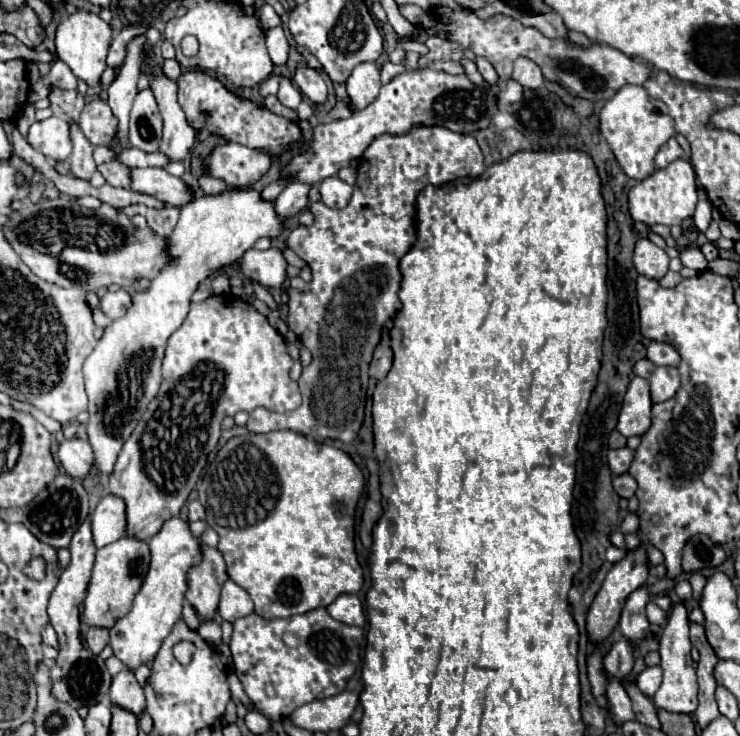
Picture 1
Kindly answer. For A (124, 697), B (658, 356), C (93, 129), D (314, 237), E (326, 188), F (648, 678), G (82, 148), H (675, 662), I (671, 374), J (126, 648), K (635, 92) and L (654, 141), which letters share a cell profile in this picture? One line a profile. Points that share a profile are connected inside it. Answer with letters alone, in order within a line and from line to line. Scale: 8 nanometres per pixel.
A
B
C
D
E
F
G
H
I
J
K L

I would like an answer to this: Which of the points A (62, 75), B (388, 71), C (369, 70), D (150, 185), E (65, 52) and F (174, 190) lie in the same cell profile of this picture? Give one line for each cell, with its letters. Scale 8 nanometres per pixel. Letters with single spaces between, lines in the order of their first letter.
A
B
C
D F
E

